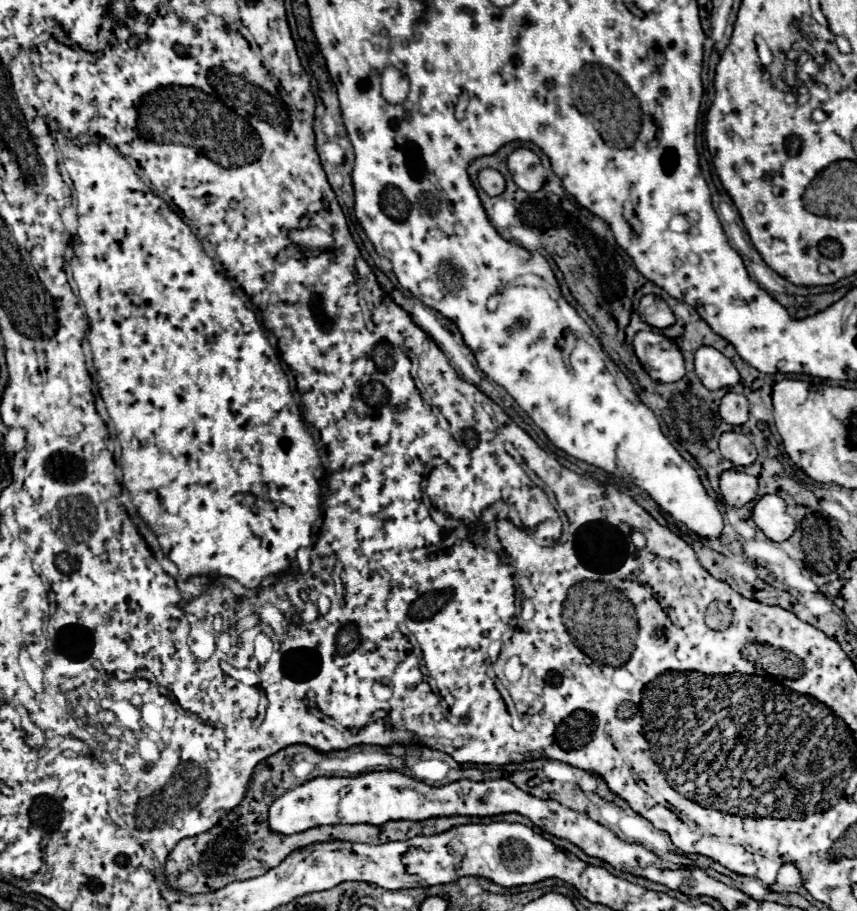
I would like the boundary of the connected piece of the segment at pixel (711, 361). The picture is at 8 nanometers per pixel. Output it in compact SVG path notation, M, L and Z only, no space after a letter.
M702 346L696 350L694 368L696 368L696 376L708 390L732 388L740 380L740 374L732 364L732 360L712 346Z

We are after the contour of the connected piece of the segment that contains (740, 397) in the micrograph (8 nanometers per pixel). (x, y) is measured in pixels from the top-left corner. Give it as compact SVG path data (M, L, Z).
M728 392L720 402L720 418L726 424L740 426L748 420L748 400L744 394Z

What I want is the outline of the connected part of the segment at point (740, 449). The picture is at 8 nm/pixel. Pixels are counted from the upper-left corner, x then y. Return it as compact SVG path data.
M724 432L720 436L720 452L736 468L746 468L756 460L756 446L752 440L740 432Z

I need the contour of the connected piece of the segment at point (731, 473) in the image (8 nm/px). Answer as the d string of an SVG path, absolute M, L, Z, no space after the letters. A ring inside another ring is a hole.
M736 468L722 472L720 476L720 492L726 504L740 508L746 506L756 498L758 482L754 476L748 476L744 472L738 472Z

